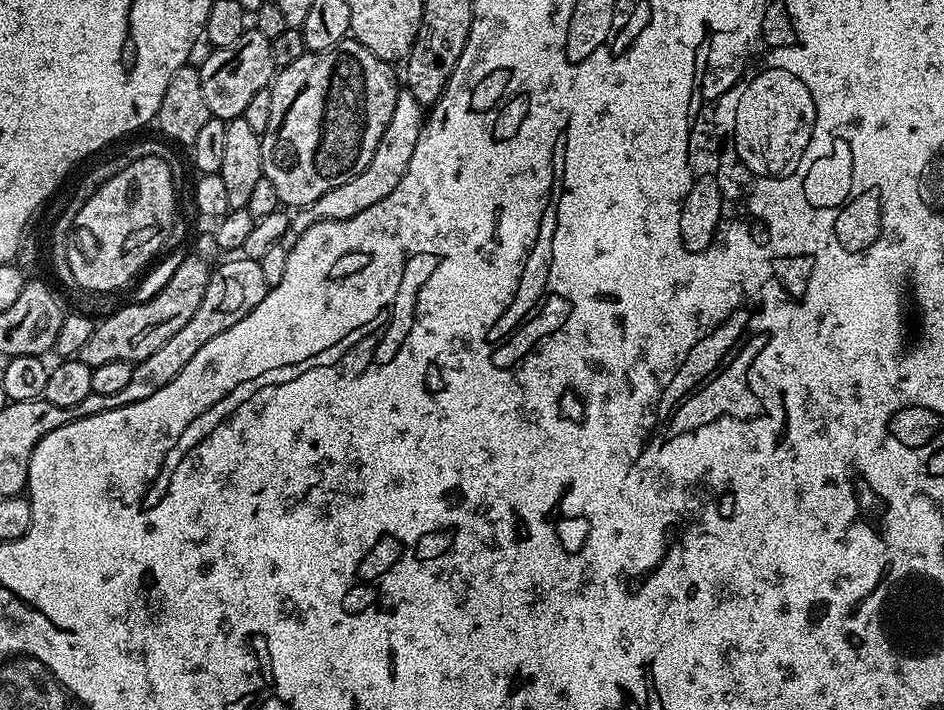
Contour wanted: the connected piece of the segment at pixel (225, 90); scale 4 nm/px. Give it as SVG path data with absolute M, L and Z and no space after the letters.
M245 30L234 46L212 48L209 53L204 64L199 65L202 98L206 98L209 113L225 122L243 117L246 102L250 102L258 90L269 87L278 71L272 54L272 41L266 38L266 34Z

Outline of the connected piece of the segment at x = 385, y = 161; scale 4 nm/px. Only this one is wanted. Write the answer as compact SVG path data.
M406 90L396 93L394 114L390 114L390 122L386 122L386 130L382 130L382 138L378 138L378 146L374 150L374 158L350 182L338 186L334 190L326 190L322 198L310 202L305 208L295 209L290 220L293 233L299 234L323 220L345 220L354 218L354 214L362 214L362 210L374 206L374 202L382 202L398 182L406 174L406 166L410 166L410 158L414 158L414 146L418 146L418 134L422 134L422 126L426 119L426 108Z

